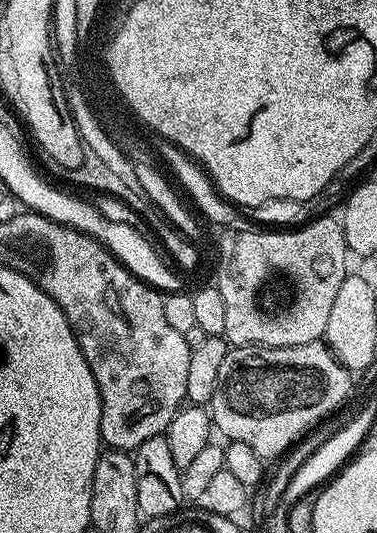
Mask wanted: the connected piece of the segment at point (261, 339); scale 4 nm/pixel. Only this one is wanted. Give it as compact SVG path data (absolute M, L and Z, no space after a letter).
M339 218L316 219L297 231L228 229L220 239L220 272L214 279L226 304L223 338L232 347L289 347L323 340L330 308L345 275L349 274L350 252Z

